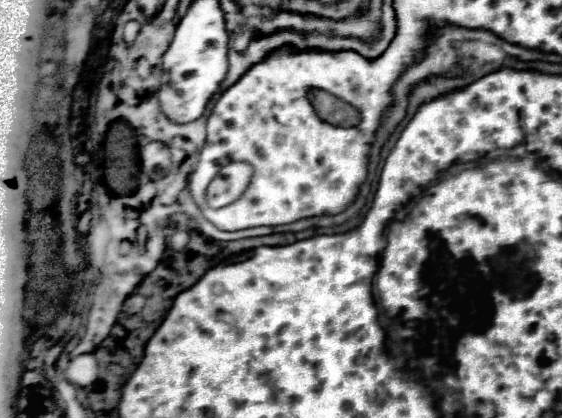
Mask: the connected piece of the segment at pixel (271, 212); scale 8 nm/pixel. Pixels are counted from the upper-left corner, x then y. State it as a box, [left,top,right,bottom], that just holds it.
[188,46,424,230]

